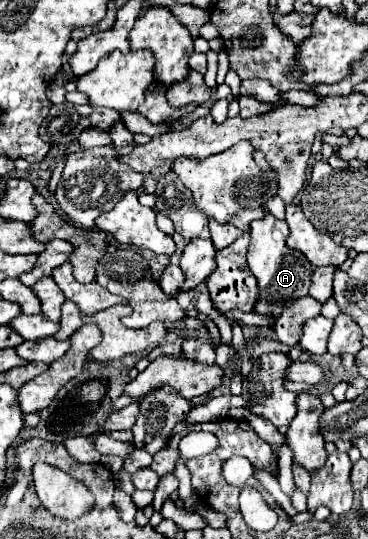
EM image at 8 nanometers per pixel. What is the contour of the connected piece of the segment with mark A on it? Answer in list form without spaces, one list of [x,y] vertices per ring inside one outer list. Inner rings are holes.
[[[264,210],[264,212],[266,212],[264,220],[252,222],[252,230],[250,230],[252,240],[250,240],[246,262],[248,262],[250,272],[258,280],[258,290],[262,292],[260,300],[256,300],[252,312],[256,312],[260,316],[272,316],[274,318],[272,322],[276,322],[286,306],[294,304],[294,300],[308,294],[314,268],[300,252],[294,252],[286,246],[286,238],[290,234],[288,224],[276,220],[268,210]]]

